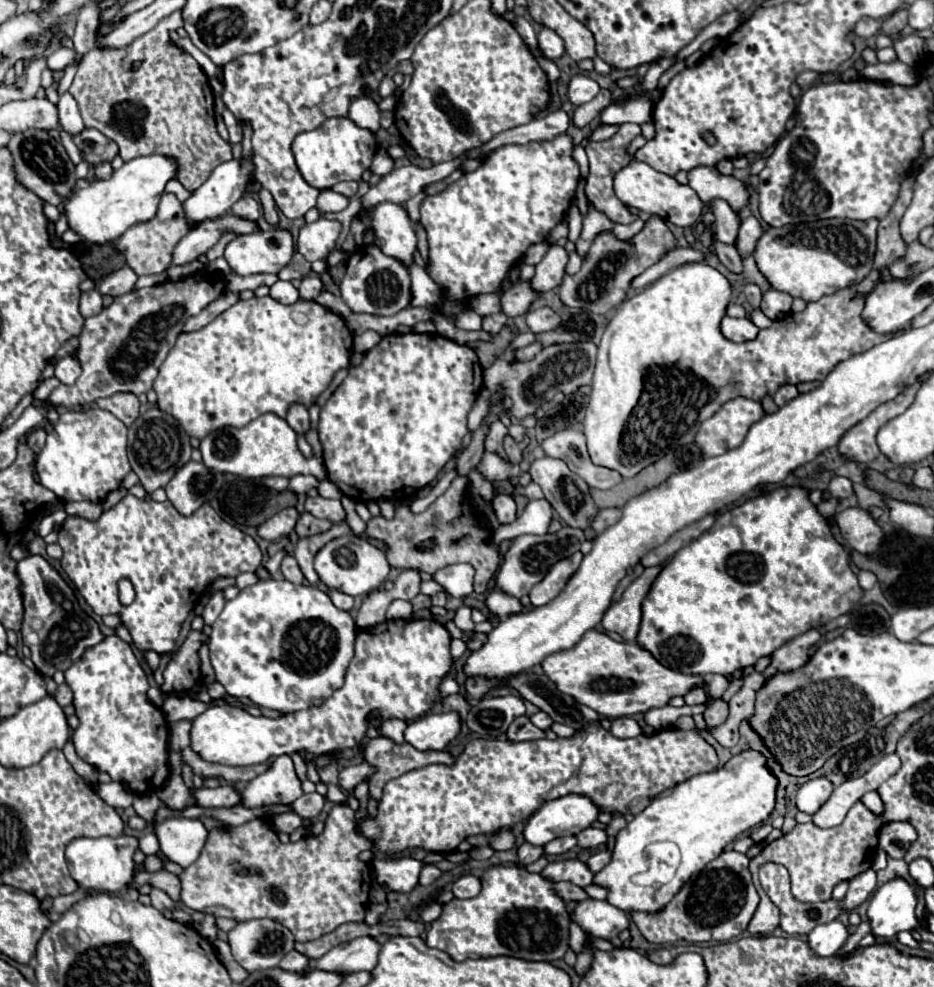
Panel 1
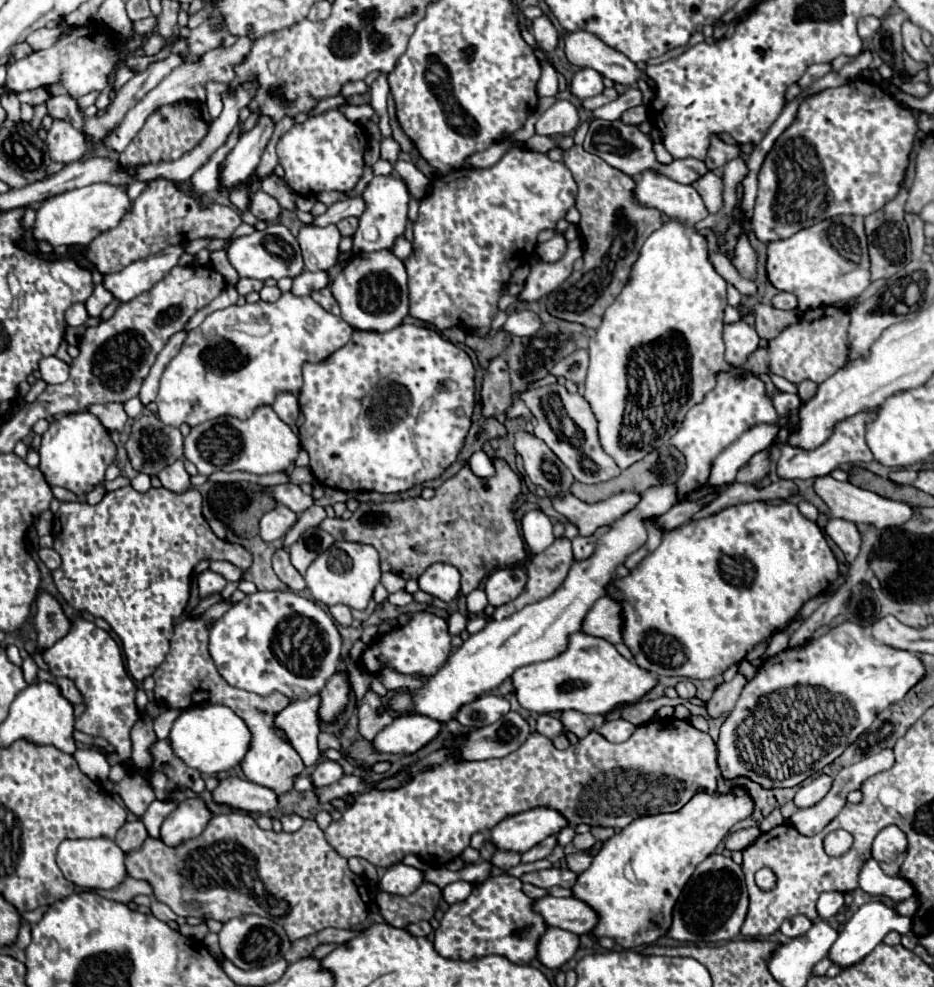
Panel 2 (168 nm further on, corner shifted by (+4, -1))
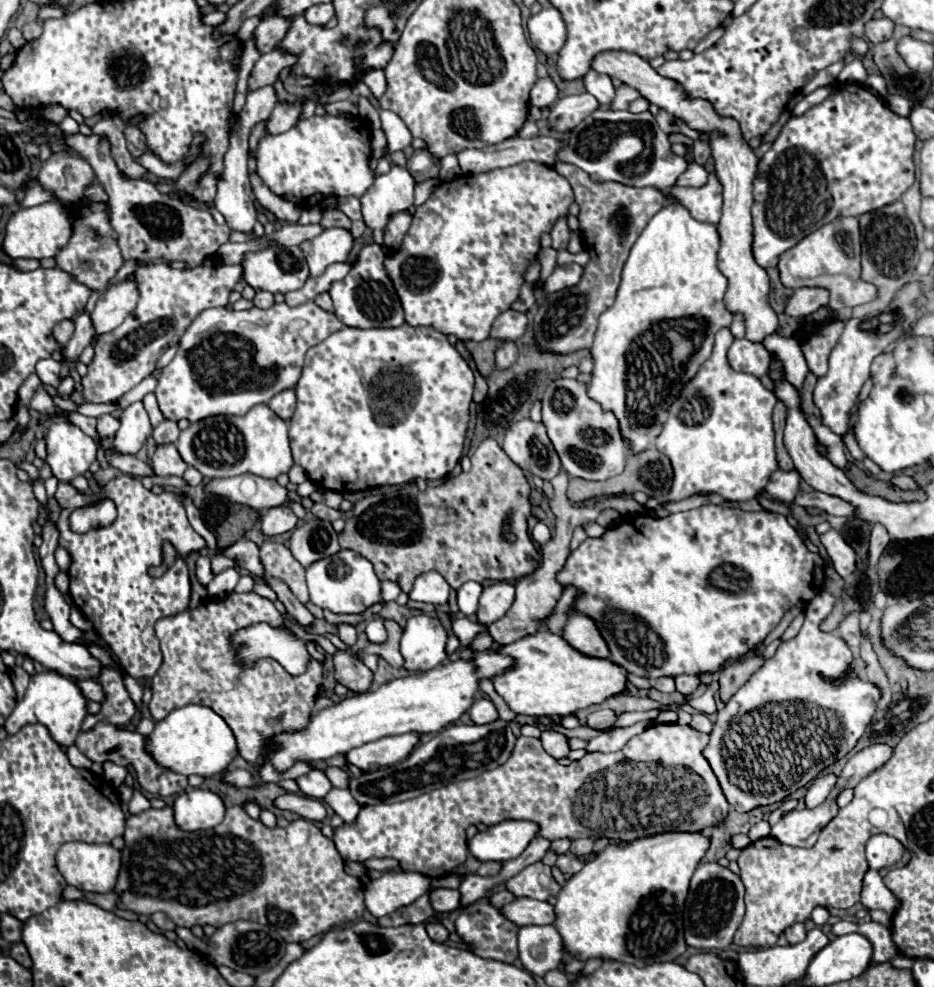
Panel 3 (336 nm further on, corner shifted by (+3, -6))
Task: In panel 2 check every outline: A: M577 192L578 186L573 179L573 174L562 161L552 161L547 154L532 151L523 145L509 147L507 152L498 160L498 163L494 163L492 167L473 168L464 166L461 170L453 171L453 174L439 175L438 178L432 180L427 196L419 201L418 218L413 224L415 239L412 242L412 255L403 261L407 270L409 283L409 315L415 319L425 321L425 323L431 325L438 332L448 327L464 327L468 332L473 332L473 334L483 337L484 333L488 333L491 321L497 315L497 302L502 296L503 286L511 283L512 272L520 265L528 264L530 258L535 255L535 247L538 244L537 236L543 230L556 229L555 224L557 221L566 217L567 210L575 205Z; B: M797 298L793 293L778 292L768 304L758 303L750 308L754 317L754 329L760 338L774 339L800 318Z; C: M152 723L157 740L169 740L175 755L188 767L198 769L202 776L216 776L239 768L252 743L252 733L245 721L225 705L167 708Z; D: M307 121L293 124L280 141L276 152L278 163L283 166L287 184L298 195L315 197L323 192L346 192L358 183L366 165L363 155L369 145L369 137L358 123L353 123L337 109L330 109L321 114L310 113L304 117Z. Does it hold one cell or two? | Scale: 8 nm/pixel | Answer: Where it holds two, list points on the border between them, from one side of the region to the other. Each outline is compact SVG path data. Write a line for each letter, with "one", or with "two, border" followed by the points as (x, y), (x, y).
A: one
B: two, border (769, 303), (777, 308), (796, 309)
C: two, border (186, 708), (172, 723), (168, 739)
D: one

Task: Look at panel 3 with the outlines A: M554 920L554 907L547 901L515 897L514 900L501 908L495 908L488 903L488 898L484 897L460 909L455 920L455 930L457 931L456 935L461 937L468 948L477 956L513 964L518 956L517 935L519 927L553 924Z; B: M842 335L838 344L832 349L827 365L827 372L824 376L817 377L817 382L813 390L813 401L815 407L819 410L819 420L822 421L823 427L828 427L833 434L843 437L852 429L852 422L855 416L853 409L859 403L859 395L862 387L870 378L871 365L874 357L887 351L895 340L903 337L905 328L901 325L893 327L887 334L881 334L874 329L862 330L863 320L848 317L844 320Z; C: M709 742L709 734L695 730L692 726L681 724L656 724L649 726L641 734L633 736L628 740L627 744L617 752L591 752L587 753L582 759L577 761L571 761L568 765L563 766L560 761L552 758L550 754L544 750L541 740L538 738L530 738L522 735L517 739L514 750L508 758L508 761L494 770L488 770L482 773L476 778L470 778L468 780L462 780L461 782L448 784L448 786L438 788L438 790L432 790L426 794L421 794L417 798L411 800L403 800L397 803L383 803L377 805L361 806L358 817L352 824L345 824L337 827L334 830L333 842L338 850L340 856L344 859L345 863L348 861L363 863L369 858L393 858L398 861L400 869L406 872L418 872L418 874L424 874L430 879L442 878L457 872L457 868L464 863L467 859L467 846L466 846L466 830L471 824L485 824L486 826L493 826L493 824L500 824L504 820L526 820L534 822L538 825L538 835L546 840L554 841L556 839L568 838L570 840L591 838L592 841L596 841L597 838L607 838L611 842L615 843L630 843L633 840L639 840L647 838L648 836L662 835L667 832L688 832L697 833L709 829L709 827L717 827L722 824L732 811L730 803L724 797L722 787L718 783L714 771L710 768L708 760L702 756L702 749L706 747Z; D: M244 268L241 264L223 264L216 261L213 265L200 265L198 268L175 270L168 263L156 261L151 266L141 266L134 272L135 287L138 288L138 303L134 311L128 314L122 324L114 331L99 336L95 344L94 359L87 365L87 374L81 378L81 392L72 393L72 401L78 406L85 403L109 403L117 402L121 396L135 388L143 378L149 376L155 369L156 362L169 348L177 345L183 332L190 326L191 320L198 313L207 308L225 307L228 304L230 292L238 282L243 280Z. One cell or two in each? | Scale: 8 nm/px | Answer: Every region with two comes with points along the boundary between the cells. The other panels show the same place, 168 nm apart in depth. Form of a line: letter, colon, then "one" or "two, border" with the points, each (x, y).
A: two, border (499, 908), (499, 911), (507, 919), (519, 926)
B: one
C: one
D: one

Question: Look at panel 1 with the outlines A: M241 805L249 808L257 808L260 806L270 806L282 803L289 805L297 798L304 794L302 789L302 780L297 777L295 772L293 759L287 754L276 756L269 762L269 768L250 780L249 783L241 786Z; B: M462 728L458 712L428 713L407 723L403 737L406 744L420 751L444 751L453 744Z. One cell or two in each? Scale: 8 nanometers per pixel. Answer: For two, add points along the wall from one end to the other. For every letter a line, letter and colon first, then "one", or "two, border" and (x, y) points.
A: one
B: one

